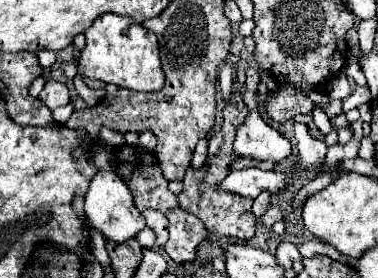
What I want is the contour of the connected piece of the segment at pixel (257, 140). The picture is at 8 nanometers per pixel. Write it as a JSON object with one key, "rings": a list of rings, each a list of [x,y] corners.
{"rings":[[[248,68],[243,100],[249,113],[244,124],[236,132],[234,154],[252,160],[278,162],[284,156],[290,156],[290,142],[258,114],[258,82],[260,82],[258,70]]]}

